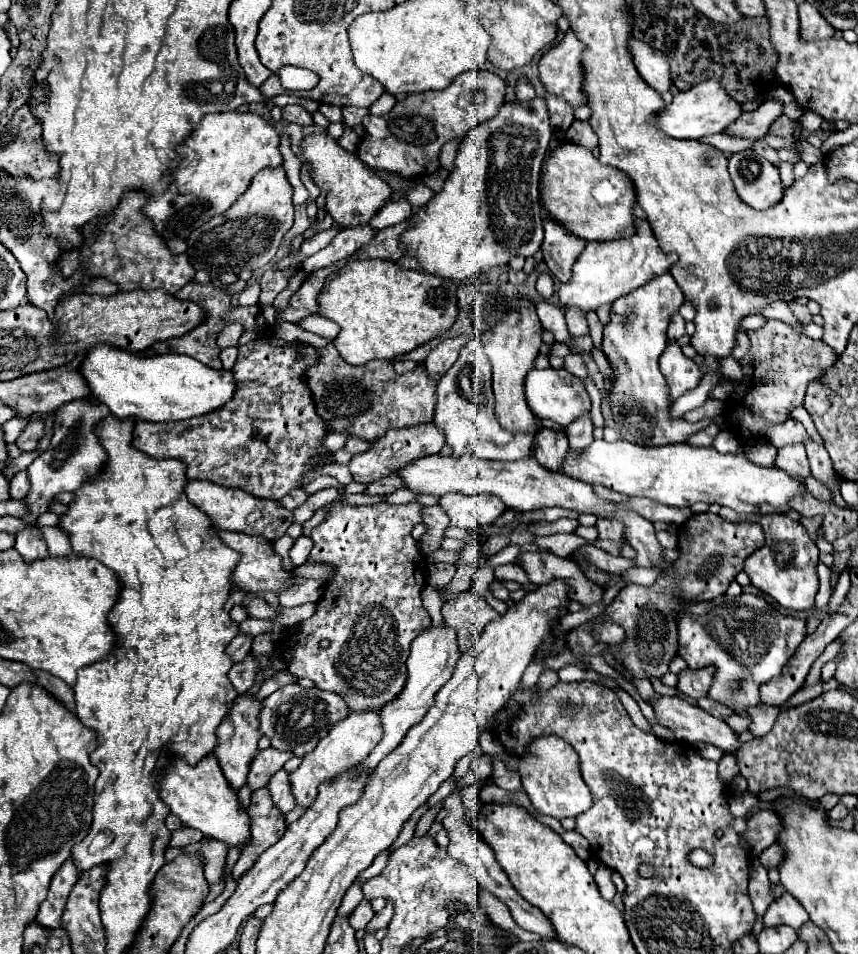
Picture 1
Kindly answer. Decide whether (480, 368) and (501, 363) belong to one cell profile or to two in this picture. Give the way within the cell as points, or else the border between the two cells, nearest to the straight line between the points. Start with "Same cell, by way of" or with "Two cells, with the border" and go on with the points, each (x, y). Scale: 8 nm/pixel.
Two cells, with the border (482, 340), (484, 352), (490, 359), (492, 388), (495, 398), (494, 412), (498, 417), (499, 425), (507, 433), (531, 437)

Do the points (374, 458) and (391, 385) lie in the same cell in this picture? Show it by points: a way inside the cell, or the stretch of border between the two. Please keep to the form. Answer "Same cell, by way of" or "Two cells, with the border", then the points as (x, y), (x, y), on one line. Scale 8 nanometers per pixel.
Two cells, with the border (371, 443), (376, 438), (379, 438), (380, 436), (386, 434), (388, 430), (407, 428), (413, 425), (423, 424), (424, 422), (433, 421)

